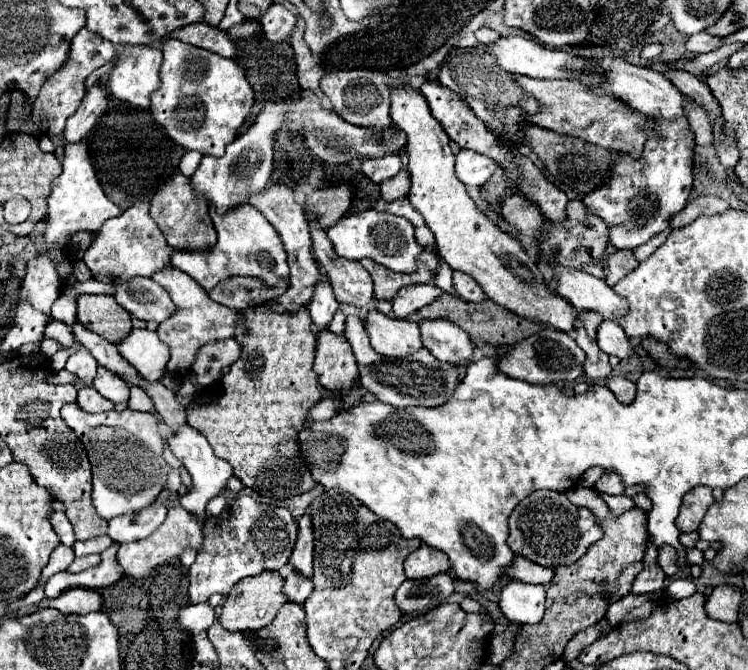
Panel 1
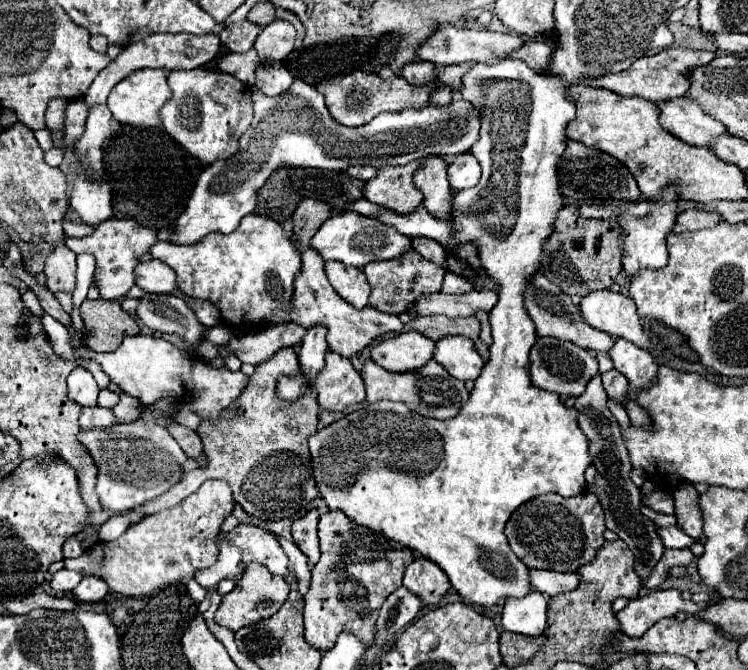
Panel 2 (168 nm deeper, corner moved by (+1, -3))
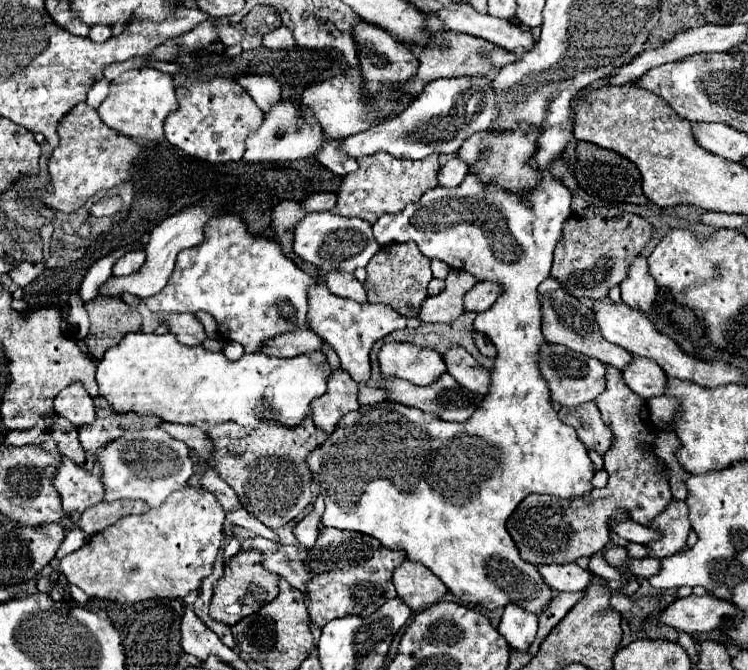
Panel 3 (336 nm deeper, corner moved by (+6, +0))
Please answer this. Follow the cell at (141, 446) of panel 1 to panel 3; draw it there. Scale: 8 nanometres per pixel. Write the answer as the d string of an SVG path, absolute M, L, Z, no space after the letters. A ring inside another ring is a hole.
M161 427L147 429L147 431L127 431L119 441L109 443L103 447L97 455L101 467L103 467L103 483L105 483L105 501L115 501L115 499L141 499L147 501L149 507L159 507L175 489L185 489L189 477L195 473L195 463L191 459L191 449L181 443L171 439Z

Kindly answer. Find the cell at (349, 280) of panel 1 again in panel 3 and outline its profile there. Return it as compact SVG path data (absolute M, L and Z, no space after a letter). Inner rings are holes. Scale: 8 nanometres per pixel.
M343 271L327 273L327 289L333 295L345 297L345 299L353 299L357 303L365 303L367 301L365 287L363 287L363 283L357 281L357 277L353 273L343 273Z

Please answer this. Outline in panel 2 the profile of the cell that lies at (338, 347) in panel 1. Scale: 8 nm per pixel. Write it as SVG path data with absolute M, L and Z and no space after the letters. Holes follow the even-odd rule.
M326 352L326 366L316 376L320 410L342 412L366 398L362 376L354 370L352 362L338 352Z

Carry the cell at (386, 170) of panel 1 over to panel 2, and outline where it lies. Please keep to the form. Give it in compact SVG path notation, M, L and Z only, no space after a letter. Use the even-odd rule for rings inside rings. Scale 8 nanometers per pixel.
M352 166L352 168L348 168L348 174L350 176L354 176L354 178L358 178L358 180L370 180L370 178L374 178L376 176L376 168L370 168L370 166Z

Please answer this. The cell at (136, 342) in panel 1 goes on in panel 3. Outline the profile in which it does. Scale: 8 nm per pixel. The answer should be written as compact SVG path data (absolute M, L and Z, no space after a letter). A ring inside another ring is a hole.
M129 333L119 345L111 347L97 365L99 395L107 399L113 413L137 413L159 417L169 423L195 425L201 431L227 421L235 421L245 429L255 427L255 419L275 421L279 425L295 427L311 413L311 401L327 391L331 367L323 353L307 353L293 359L267 359L263 353L245 353L237 361L229 361L223 353L211 353L205 347L185 347L173 333Z

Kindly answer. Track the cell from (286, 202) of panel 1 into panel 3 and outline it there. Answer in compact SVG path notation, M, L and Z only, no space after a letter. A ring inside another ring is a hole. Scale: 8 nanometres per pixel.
M321 277L317 285L309 291L309 325L311 329L323 337L327 345L335 349L335 353L341 359L343 371L351 375L351 379L359 383L367 383L371 377L371 363L369 363L369 353L375 345L375 341L383 339L385 335L403 329L407 325L407 317L395 313L387 305L373 305L373 303L357 303L351 299L343 299L333 295L331 291L325 289Z

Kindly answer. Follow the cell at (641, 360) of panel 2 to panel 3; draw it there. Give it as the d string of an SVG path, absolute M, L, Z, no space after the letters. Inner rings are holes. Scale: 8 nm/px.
M633 355L633 361L623 371L623 377L629 389L633 389L643 399L659 397L667 391L667 375L659 365L655 365L655 361L649 361L645 357Z

